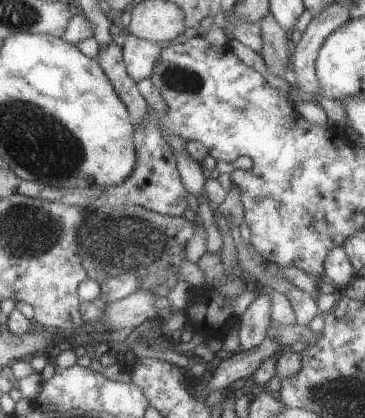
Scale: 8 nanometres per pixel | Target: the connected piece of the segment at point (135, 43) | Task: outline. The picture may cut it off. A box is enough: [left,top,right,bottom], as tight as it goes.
[122,34,164,83]

